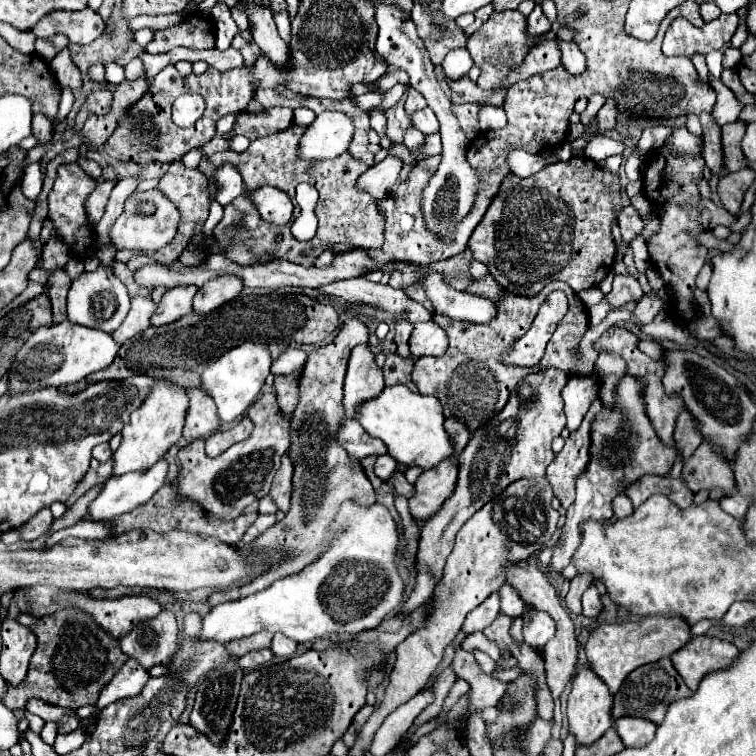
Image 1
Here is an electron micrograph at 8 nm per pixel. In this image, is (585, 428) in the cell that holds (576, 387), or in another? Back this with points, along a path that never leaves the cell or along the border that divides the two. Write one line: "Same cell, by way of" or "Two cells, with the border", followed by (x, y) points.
Two cells, with the border (571, 432), (579, 428), (590, 405), (599, 397)

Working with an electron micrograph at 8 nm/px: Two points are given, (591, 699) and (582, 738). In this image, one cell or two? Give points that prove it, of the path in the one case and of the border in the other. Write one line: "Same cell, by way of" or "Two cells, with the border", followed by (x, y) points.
Same cell, by way of (586, 719)

